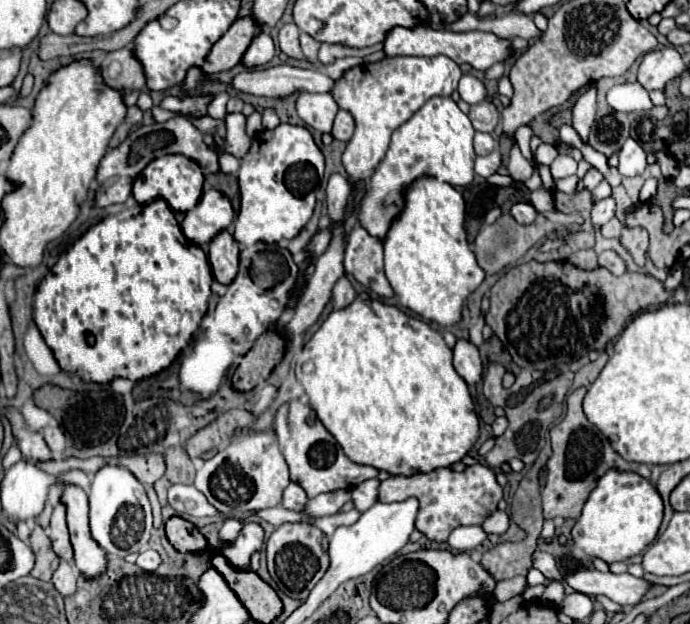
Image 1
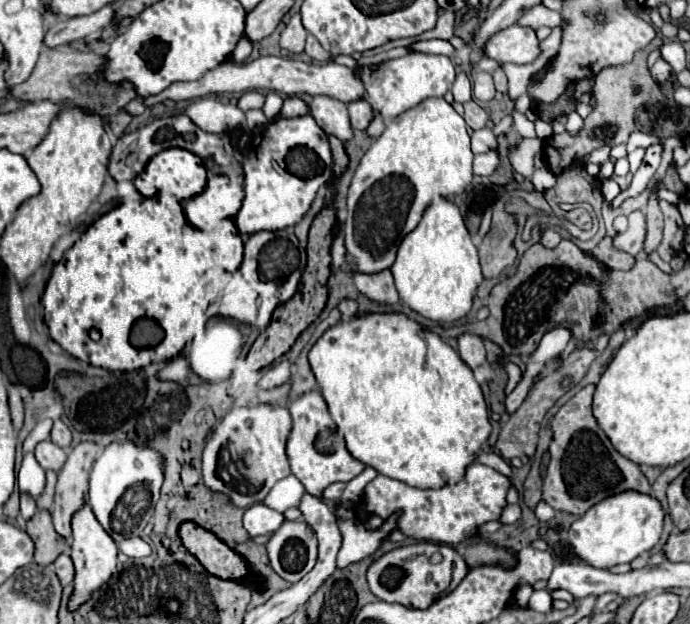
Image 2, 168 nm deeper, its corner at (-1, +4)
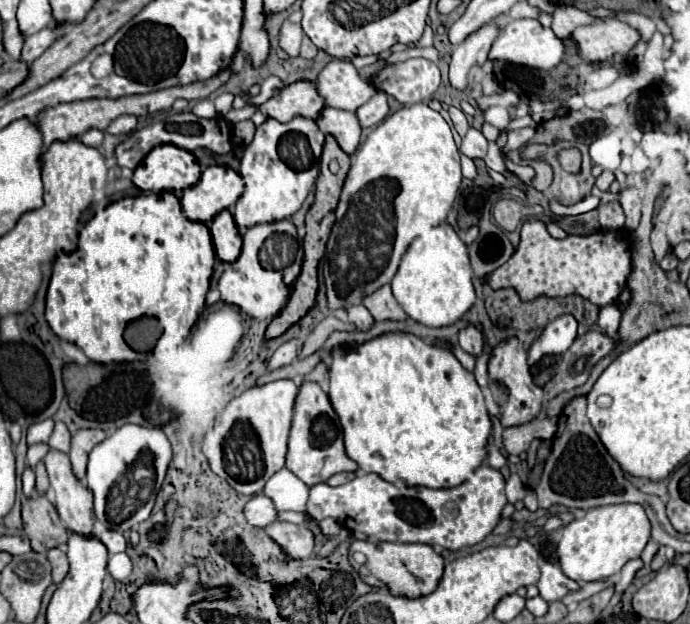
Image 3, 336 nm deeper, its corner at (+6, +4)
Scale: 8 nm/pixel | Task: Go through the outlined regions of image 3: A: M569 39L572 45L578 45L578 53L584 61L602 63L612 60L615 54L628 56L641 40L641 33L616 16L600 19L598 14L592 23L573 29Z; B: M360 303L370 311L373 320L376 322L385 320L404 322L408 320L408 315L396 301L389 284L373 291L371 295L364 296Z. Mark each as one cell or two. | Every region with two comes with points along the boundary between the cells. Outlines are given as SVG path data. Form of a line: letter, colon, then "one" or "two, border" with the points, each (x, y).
A: one
B: one

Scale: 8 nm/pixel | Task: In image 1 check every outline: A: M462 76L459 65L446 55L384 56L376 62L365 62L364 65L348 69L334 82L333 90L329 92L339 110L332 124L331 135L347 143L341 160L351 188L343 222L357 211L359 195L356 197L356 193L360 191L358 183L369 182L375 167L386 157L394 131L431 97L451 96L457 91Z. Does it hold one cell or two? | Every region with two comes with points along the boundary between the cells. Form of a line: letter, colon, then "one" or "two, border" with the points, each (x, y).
A: two, border (339, 110), (345, 110), (353, 119), (354, 130), (347, 142)

